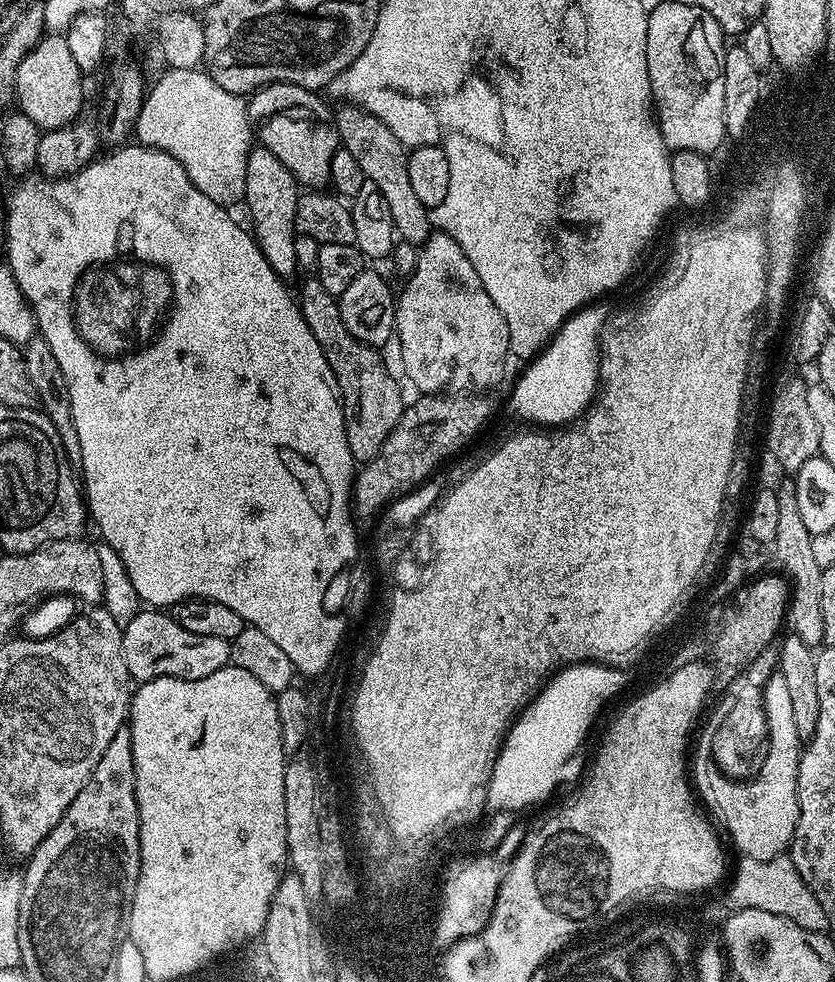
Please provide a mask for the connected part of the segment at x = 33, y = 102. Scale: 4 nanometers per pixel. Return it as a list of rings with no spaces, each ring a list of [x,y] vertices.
[[[48,34],[36,43],[34,50],[22,58],[16,71],[16,91],[14,100],[19,111],[30,118],[42,130],[60,128],[71,124],[81,115],[80,107],[84,104],[84,80],[78,62],[70,54],[70,46],[66,46],[66,35]]]

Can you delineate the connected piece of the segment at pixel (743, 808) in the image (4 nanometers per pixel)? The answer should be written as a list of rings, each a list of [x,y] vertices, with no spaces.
[[[778,673],[764,685],[767,687],[767,716],[770,718],[773,743],[771,755],[767,763],[763,764],[760,780],[751,787],[737,787],[720,780],[720,776],[712,776],[712,772],[704,772],[704,776],[694,776],[694,784],[704,784],[704,789],[700,792],[708,792],[708,797],[704,800],[712,800],[711,815],[716,815],[724,823],[729,838],[740,851],[739,855],[755,860],[769,860],[789,851],[798,822],[796,779],[802,751],[802,742],[794,723],[792,699],[782,674]]]

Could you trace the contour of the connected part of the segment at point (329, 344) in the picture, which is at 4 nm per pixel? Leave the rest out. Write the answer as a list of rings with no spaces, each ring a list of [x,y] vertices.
[[[309,278],[298,291],[300,312],[306,318],[306,326],[318,338],[318,346],[322,346],[322,354],[326,354],[326,362],[332,364],[336,381],[340,387],[340,402],[344,405],[344,425],[346,426],[346,442],[350,442],[353,461],[367,462],[373,460],[390,430],[400,421],[406,407],[406,399],[400,393],[396,380],[390,369],[384,365],[377,349],[371,344],[355,340],[346,330],[340,314],[337,297],[326,294],[322,290],[322,282]]]

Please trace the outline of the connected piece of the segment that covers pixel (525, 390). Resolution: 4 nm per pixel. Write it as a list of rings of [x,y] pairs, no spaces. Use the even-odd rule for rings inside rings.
[[[602,304],[585,305],[571,314],[549,344],[529,363],[512,392],[512,408],[538,426],[562,426],[590,405],[599,385],[599,341],[610,316]]]

